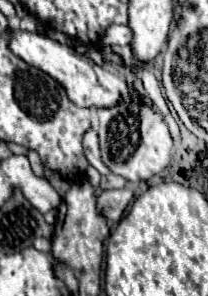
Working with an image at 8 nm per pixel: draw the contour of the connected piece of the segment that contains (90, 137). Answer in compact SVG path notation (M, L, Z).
M89 128L85 132L85 138L83 138L83 150L85 150L85 158L87 162L99 170L99 174L109 174L109 168L101 162L101 154L99 154L99 140L97 140L97 132L95 128Z

